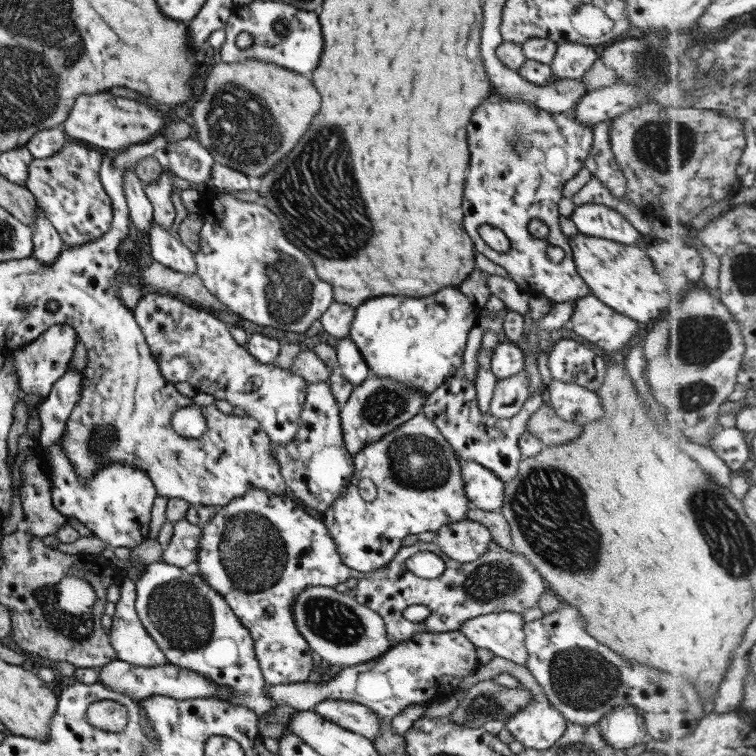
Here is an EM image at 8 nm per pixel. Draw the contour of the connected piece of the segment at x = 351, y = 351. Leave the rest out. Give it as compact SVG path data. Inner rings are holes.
M348 336L338 339L334 351L338 364L337 370L347 382L355 386L370 376L370 370L363 357Z

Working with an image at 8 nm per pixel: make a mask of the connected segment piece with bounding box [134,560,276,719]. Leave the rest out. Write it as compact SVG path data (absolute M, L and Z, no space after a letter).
M158 560L145 566L145 571L134 581L136 597L134 606L139 622L147 635L164 654L167 663L194 670L214 684L228 686L235 693L230 702L252 710L258 716L271 712L276 704L266 695L266 682L261 676L253 652L253 641L249 632L241 626L224 598L221 598L198 574L187 574L185 570Z

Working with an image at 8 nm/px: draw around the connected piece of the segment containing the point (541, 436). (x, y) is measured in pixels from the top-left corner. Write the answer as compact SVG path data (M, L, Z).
M542 404L530 414L525 426L543 446L566 443L582 431L581 425L561 420L549 404Z

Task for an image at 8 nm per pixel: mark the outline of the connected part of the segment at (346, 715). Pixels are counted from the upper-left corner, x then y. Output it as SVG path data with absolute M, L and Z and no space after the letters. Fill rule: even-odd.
M322 700L313 708L321 718L339 725L349 732L373 740L380 732L380 720L370 708L356 702L344 700Z

